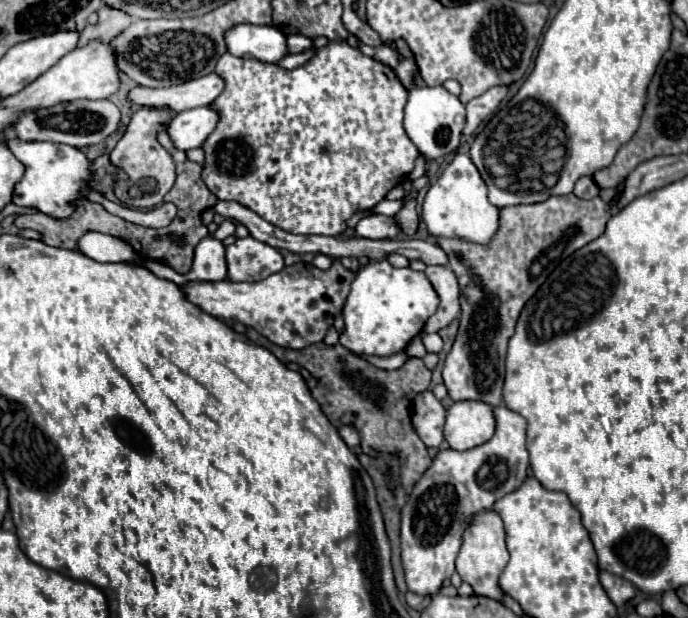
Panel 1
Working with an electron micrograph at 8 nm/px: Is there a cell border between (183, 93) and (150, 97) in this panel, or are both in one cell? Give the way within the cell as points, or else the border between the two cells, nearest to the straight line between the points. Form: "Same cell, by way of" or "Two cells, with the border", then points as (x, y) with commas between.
Same cell, by way of (167, 95)

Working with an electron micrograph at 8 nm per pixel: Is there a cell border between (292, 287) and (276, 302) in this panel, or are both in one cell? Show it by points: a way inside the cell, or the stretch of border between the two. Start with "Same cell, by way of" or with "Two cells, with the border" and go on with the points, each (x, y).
Same cell, by way of (284, 292)

